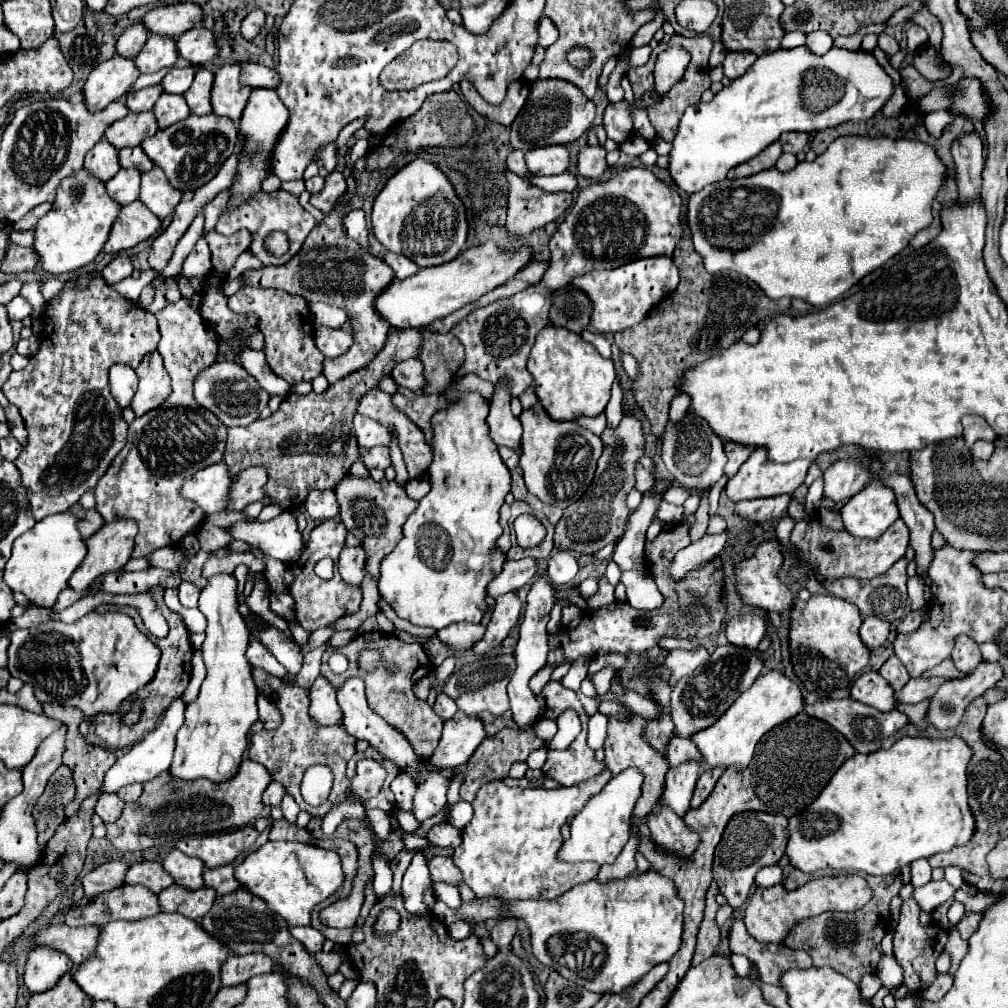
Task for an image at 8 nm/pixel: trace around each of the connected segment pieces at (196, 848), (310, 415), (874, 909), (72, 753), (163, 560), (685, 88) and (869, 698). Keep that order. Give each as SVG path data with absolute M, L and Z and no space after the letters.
M245 826L225 834L183 838L177 842L177 848L187 856L201 858L205 862L205 868L217 868L221 864L231 864L239 854L243 854L257 840L257 836L259 832L253 826Z
M391 328L385 348L365 368L331 384L323 394L311 392L307 396L289 396L271 418L257 420L245 428L229 428L225 450L229 472L237 476L249 466L263 464L269 472L265 484L267 498L283 510L291 510L295 504L305 502L309 490L333 490L347 476L351 464L359 460L359 448L353 436L353 416L357 414L359 400L365 392L375 388L397 362L415 358L419 344L419 328Z
M865 876L873 898L859 910L841 914L821 914L817 918L805 918L793 930L789 930L787 938L783 940L783 946L793 950L805 950L813 958L813 966L831 966L833 970L841 972L853 982L859 982L861 976L871 974L877 970L877 964L881 962L881 940L885 936L885 926L889 924L889 902L899 896L899 890L905 886L905 880L899 878L887 878L887 876Z
M67 728L63 758L65 764L73 770L73 780L77 784L77 796L65 808L65 816L73 816L79 810L81 800L85 800L95 790L101 788L101 780L105 778L105 772L115 764L115 754L87 744L79 734L79 730L71 732Z
M159 548L147 556L151 566L161 566L165 570L177 570L183 562L183 552L179 548Z
M679 34L671 36L669 44L679 44L679 46L683 46L683 48L691 54L691 64L689 64L689 68L687 68L685 76L681 78L681 82L677 82L669 94L661 96L657 102L653 102L653 104L649 104L649 106L647 106L647 114L649 114L651 126L655 128L657 136L659 136L659 138L663 138L665 142L673 142L673 138L675 138L675 134L677 134L679 120L681 120L681 116L683 116L683 110L685 110L691 102L693 102L693 104L697 104L697 102L699 102L699 98L701 98L701 94L703 94L703 92L711 86L711 82L709 82L709 74L707 74L707 70L709 70L709 64L707 64L707 62L709 62L711 46L713 46L713 44L711 44L711 40L709 40L707 36L683 38L683 36L679 36Z
M863 672L851 686L851 698L863 704L869 704L881 712L889 712L895 708L895 694L889 688L887 680L877 672Z

